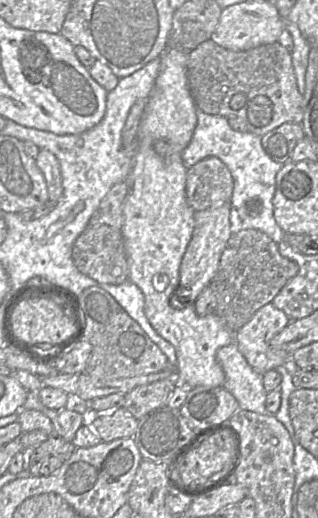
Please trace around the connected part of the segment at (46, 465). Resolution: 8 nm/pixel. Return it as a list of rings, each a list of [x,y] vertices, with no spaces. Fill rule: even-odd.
[[[57,434],[38,444],[30,456],[29,472],[32,476],[48,476],[70,458],[76,447]]]

